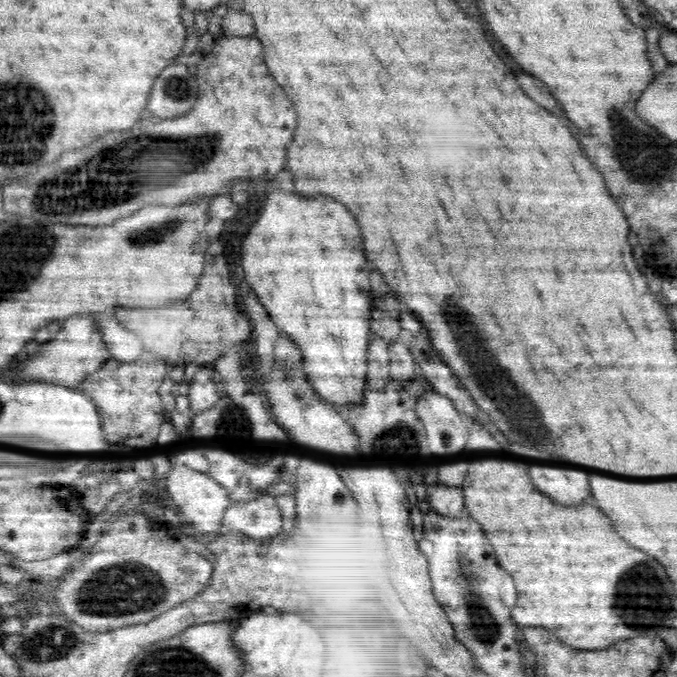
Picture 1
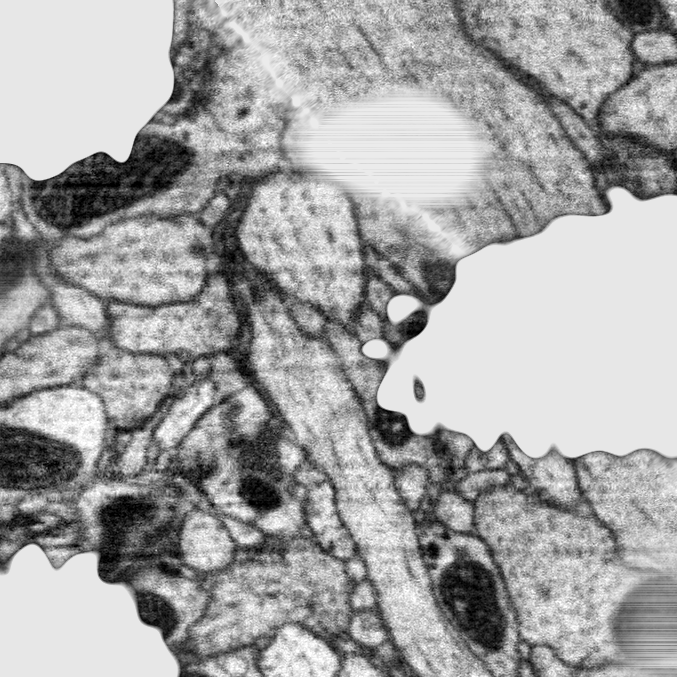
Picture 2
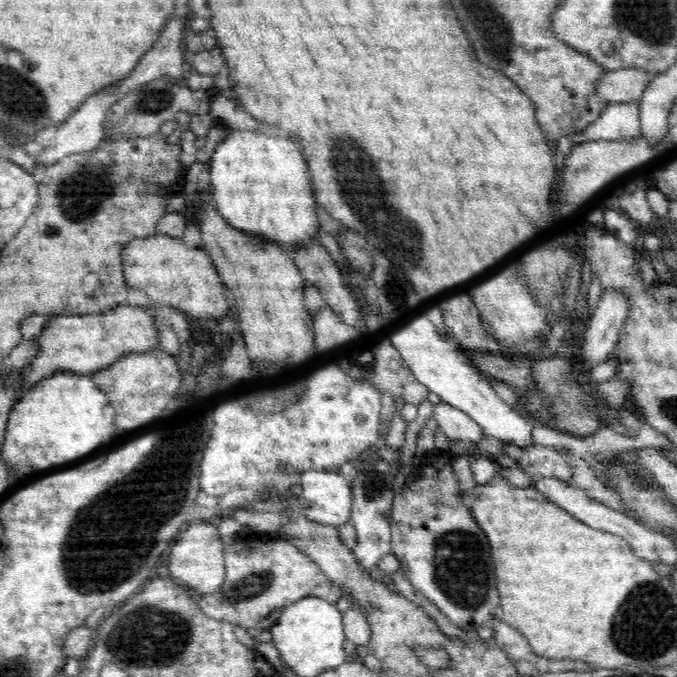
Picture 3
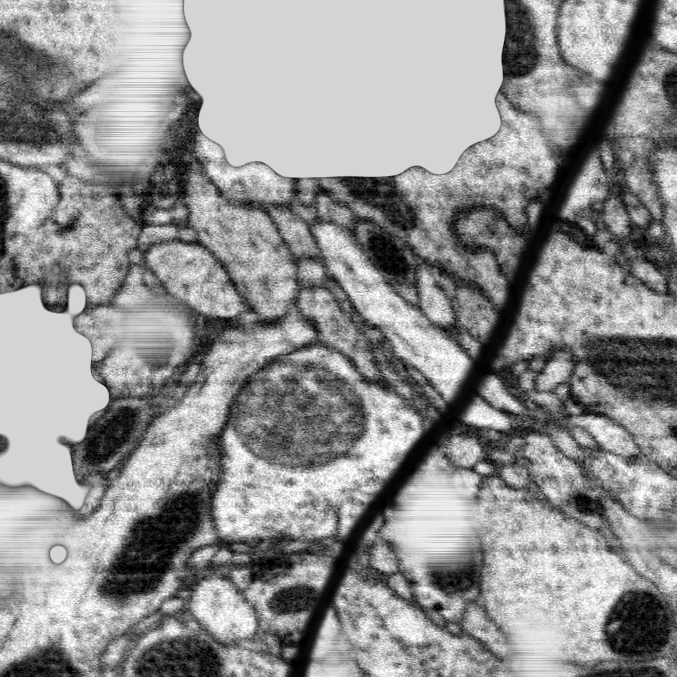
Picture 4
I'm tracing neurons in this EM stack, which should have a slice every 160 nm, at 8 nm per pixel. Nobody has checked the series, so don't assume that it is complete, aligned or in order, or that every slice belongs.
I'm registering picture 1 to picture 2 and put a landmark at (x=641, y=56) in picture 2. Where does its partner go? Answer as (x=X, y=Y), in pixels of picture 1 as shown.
(x=646, y=69)

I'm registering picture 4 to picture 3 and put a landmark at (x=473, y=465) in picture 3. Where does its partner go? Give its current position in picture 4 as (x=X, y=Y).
(x=456, y=463)

